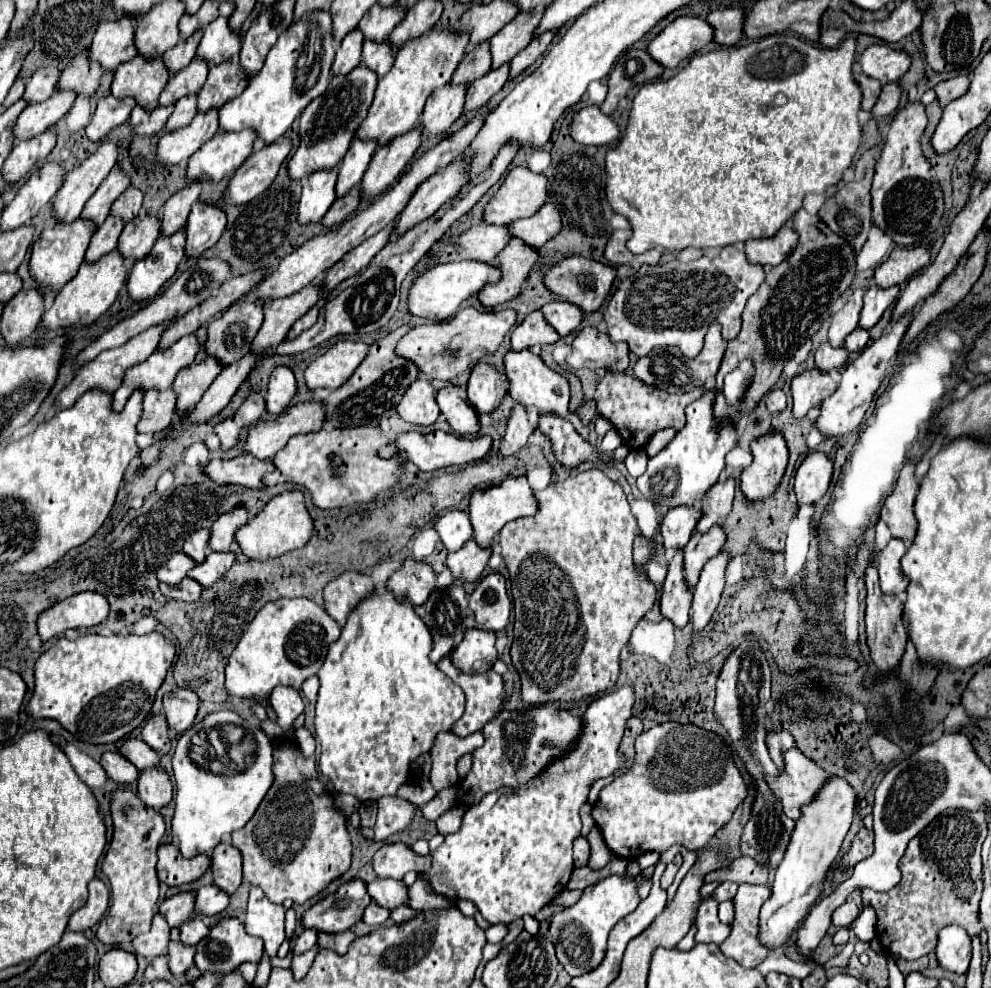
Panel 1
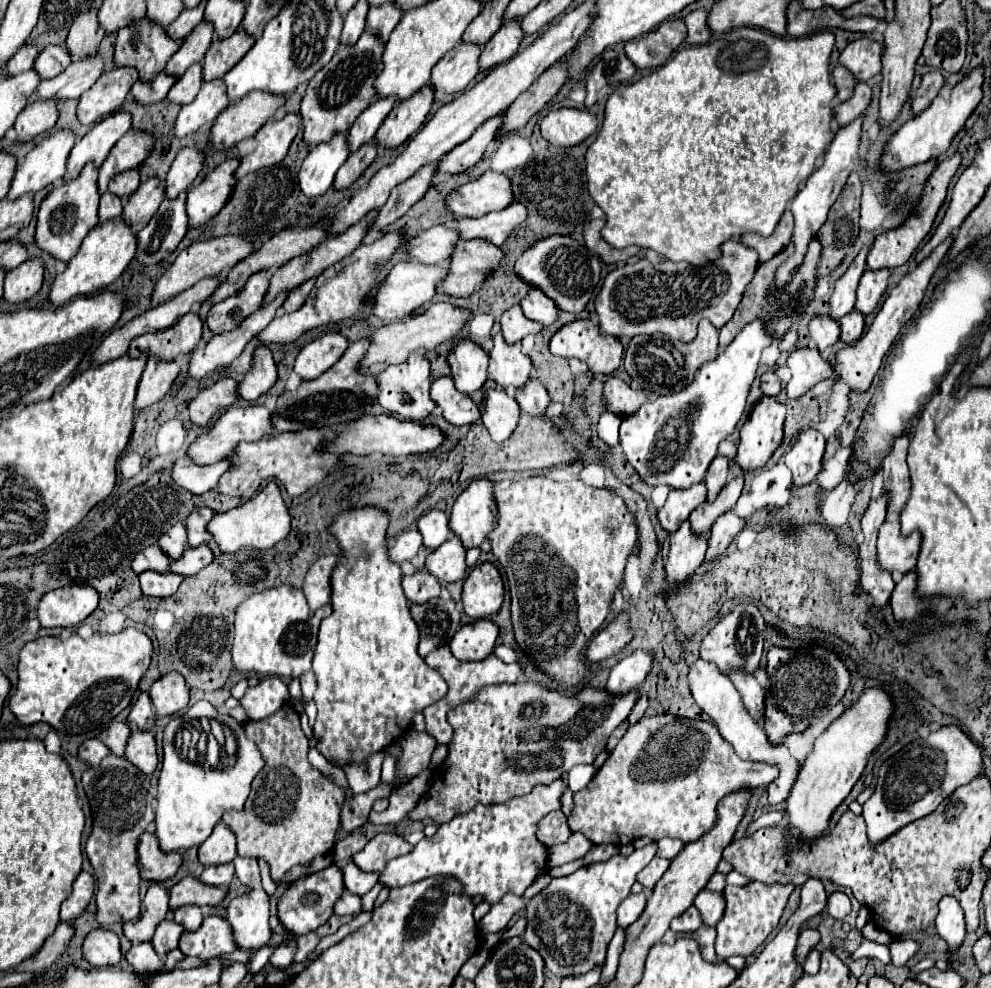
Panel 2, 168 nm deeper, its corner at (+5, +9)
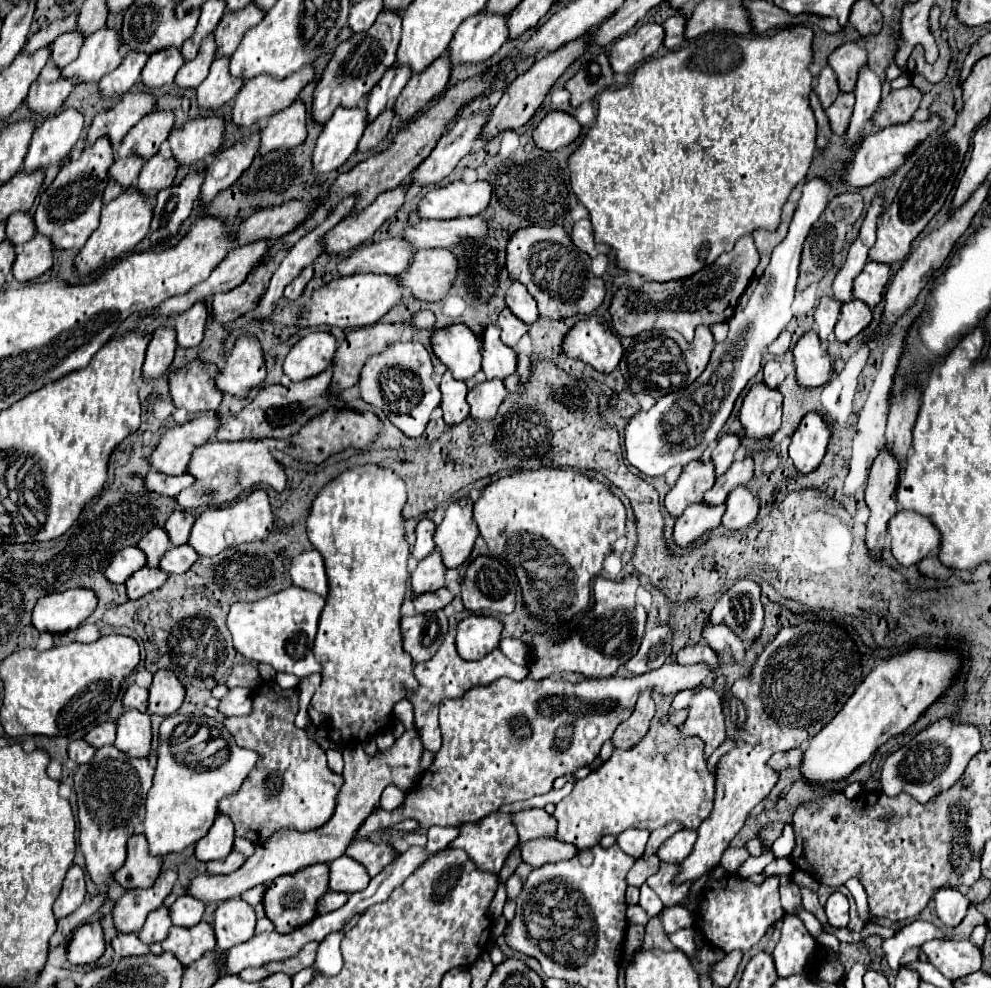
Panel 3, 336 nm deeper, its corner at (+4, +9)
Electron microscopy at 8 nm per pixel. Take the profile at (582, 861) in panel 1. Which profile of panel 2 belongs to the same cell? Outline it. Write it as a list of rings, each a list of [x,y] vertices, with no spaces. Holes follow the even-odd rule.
[[[551,811],[549,815],[545,815],[545,819],[541,819],[541,823],[537,823],[537,839],[547,847],[565,843],[569,837],[571,831],[567,827],[567,817],[563,815],[563,811]]]

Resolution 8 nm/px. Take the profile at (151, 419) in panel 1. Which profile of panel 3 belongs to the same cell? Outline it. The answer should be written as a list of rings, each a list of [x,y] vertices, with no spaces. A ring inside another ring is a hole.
[[[160,327],[160,329],[154,331],[154,337],[152,337],[148,351],[146,351],[144,369],[142,369],[144,381],[154,381],[162,373],[168,371],[168,367],[172,365],[176,347],[178,345],[176,345],[176,339],[174,339],[174,331],[166,329],[166,327]]]

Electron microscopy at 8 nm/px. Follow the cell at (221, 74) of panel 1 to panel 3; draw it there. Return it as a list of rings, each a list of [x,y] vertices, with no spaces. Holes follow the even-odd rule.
[[[250,3],[248,7],[244,7],[242,11],[226,11],[222,21],[218,23],[216,31],[214,31],[214,37],[216,37],[216,59],[222,59],[222,57],[230,57],[236,47],[240,45],[244,33],[252,27],[256,27],[264,17],[264,11],[260,11],[254,3]]]

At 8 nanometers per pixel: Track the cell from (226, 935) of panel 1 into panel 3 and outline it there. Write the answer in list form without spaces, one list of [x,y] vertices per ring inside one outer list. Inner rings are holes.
[[[200,921],[198,925],[184,929],[184,927],[172,927],[168,939],[162,943],[164,951],[172,951],[174,957],[182,965],[190,965],[204,957],[204,953],[216,949],[216,935],[214,927],[206,921]]]

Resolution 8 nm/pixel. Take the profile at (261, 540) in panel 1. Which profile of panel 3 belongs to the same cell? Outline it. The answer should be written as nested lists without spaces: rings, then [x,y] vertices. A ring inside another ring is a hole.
[[[256,489],[248,497],[236,501],[230,509],[206,509],[194,523],[190,533],[190,545],[198,551],[202,557],[214,557],[226,547],[252,543],[252,541],[264,541],[266,535],[274,531],[274,511],[268,501],[268,493],[264,489]]]

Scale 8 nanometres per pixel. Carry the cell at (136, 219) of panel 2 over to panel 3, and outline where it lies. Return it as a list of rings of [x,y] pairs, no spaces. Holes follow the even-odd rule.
[[[154,155],[140,171],[136,189],[148,197],[154,199],[162,189],[170,189],[174,185],[178,163],[174,159],[164,159],[162,155]]]

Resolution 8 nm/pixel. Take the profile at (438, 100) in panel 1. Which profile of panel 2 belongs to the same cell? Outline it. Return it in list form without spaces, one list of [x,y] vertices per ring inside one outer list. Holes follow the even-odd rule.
[[[457,43],[457,47],[453,47],[453,51],[433,67],[431,85],[447,93],[463,91],[479,73],[481,49],[483,47],[475,43]]]

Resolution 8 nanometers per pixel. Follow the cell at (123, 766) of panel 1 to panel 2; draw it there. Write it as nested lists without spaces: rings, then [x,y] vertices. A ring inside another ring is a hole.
[[[85,739],[85,741],[81,743],[77,755],[79,755],[79,759],[83,759],[85,763],[97,767],[97,765],[101,763],[101,759],[103,759],[105,755],[109,755],[109,751],[107,751],[107,747],[103,747],[101,741],[97,741],[97,739]]]

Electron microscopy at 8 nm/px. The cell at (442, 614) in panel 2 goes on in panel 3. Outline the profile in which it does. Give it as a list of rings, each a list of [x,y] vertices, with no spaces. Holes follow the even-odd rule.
[[[432,611],[412,617],[402,617],[404,649],[416,663],[428,661],[442,645],[448,633],[448,617],[444,611]]]

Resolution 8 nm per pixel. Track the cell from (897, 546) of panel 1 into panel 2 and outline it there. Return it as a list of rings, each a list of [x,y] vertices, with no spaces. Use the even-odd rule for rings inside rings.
[[[885,521],[881,525],[877,539],[877,553],[883,569],[899,571],[899,573],[907,573],[915,569],[919,547],[921,547],[919,531],[911,535],[903,535],[899,521],[893,523]]]

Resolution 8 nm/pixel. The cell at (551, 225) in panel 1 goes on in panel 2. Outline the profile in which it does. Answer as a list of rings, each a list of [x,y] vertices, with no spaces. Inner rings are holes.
[[[513,203],[497,213],[487,213],[477,219],[457,219],[457,233],[461,239],[485,239],[487,243],[501,245],[513,233],[515,227],[519,227],[527,217],[527,211],[523,205]]]

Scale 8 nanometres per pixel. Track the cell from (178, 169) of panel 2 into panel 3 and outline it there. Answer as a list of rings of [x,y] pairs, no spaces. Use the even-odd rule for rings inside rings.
[[[202,117],[186,123],[186,127],[172,129],[168,141],[172,145],[174,159],[180,165],[192,165],[214,155],[222,145],[224,119]]]

